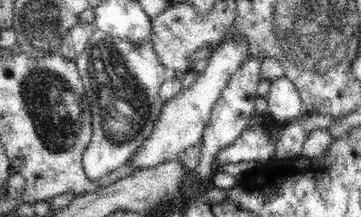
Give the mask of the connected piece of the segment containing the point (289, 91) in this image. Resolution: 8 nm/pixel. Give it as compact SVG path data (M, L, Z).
M284 76L273 80L267 93L270 116L278 122L289 122L303 113L302 100L295 85Z

